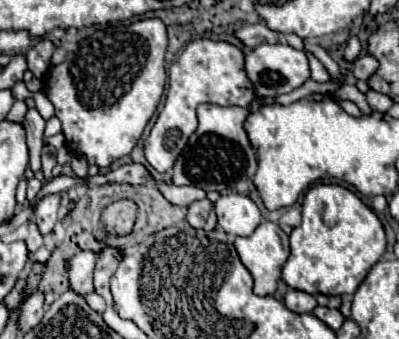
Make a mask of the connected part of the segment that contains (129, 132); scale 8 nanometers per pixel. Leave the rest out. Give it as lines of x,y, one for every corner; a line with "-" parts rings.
161,19
103,25
87,39
67,43
65,49
67,59
51,67
47,75
47,97
63,125
67,147
85,155
89,165
109,167
115,159
131,153
163,95
167,79
165,25

